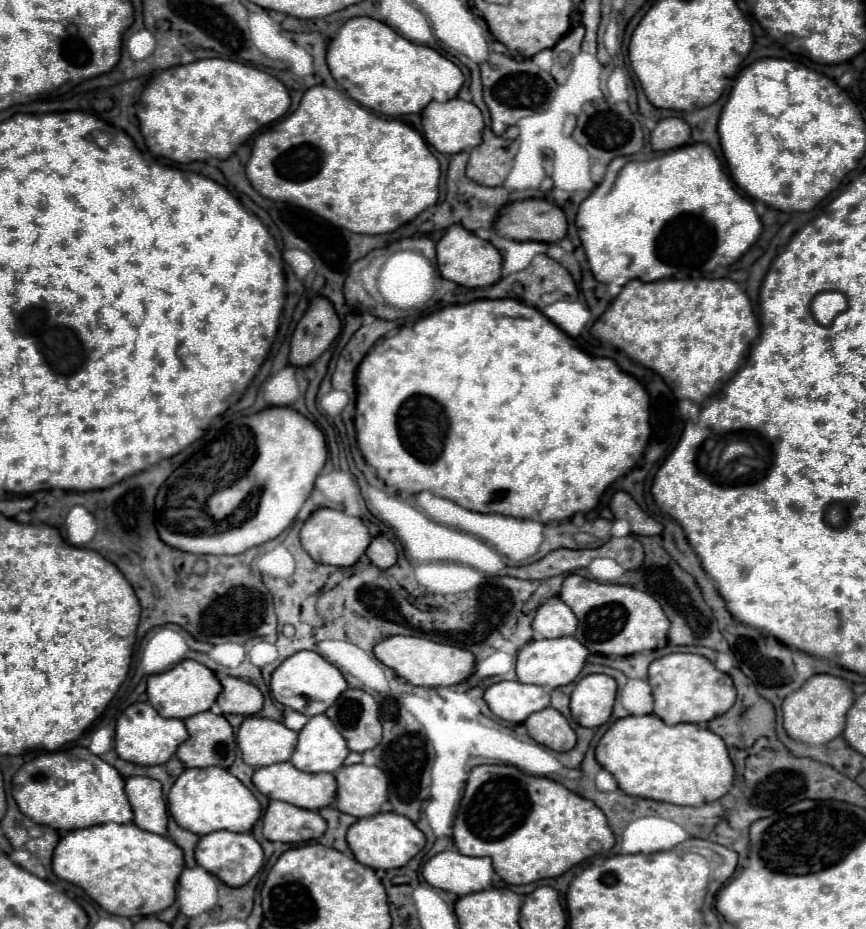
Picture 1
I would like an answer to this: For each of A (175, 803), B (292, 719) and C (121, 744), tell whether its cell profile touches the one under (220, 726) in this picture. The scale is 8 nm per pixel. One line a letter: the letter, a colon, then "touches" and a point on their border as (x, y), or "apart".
A: touches (207, 767)
B: apart
C: touches (185, 739)

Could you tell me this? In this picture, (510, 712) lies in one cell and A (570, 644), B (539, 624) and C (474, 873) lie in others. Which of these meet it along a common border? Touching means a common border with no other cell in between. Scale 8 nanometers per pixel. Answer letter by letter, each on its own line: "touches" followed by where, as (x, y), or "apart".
A: touches (533, 684)
B: apart
C: apart

